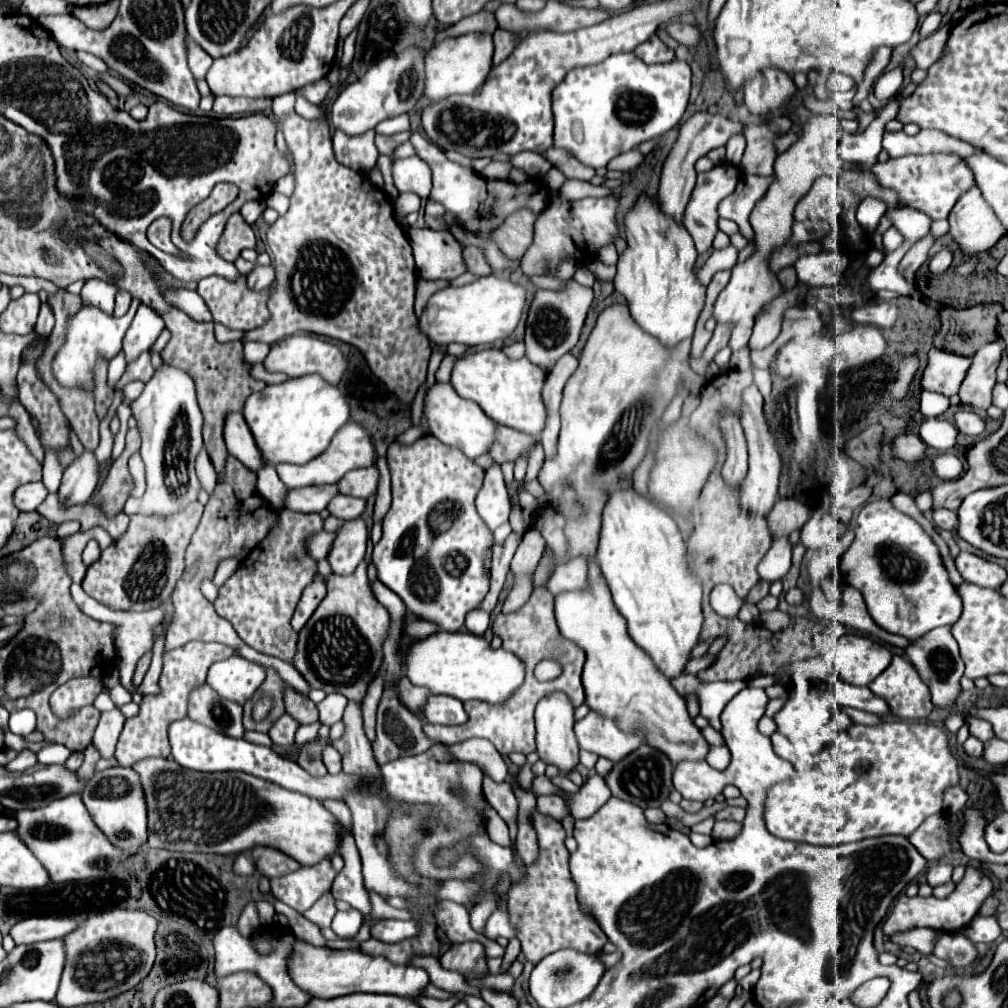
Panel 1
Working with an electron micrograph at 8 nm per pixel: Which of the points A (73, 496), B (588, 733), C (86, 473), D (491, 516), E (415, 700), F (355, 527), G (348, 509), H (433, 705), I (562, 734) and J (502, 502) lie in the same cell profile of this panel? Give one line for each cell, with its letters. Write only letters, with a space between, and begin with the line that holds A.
A C
B
D J
E
F
G
H
I

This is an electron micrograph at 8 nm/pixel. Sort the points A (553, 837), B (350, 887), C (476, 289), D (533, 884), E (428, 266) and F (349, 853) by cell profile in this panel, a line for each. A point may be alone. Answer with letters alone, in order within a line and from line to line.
A D
B F
C
E

